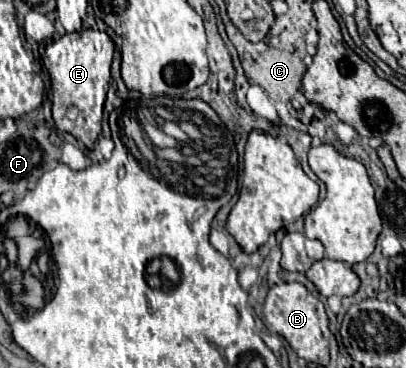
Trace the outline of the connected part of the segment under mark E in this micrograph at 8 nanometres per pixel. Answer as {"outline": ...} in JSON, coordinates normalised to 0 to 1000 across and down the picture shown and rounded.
{"outline":[[[204,79],[195,90],[165,90],[150,106],[121,117],[111,130],[108,179],[126,212],[131,236],[131,329],[145,356],[175,361],[214,405],[229,405],[251,353],[254,296],[273,223],[273,171],[278,160],[278,111],[259,84]]]}

